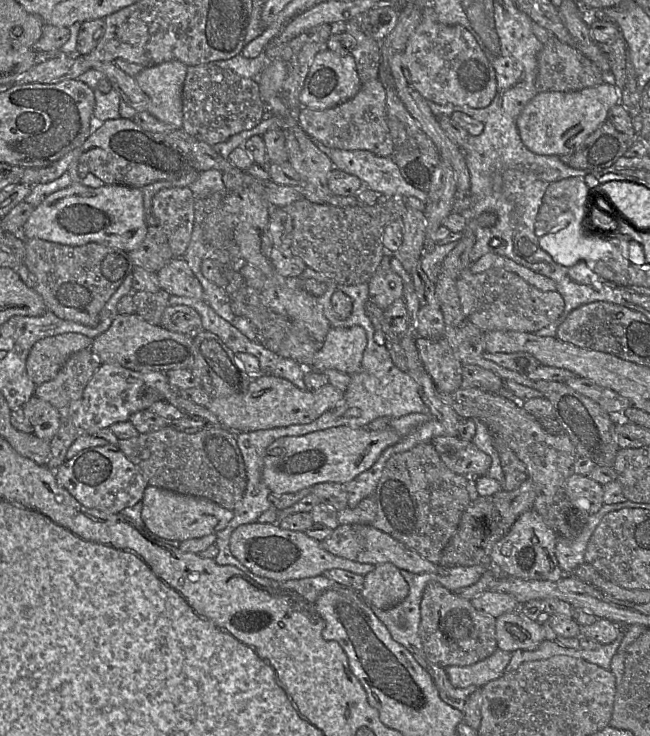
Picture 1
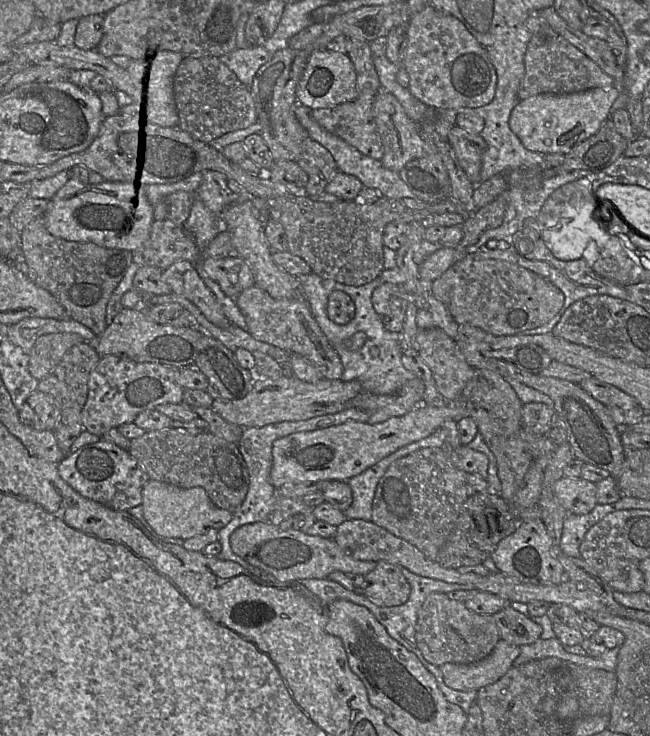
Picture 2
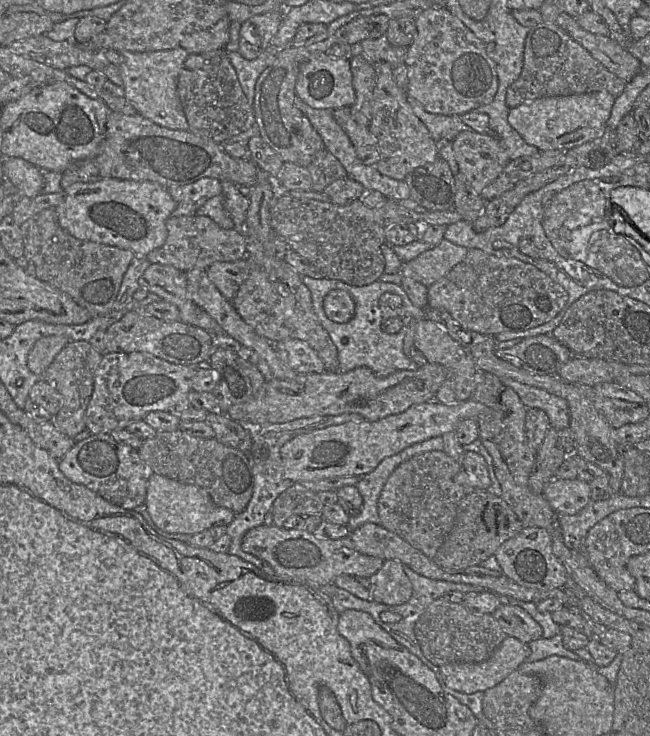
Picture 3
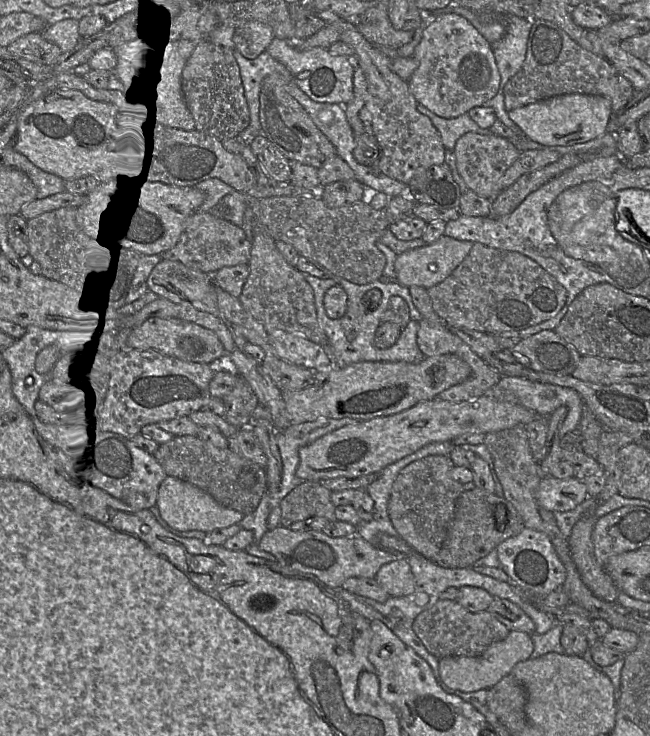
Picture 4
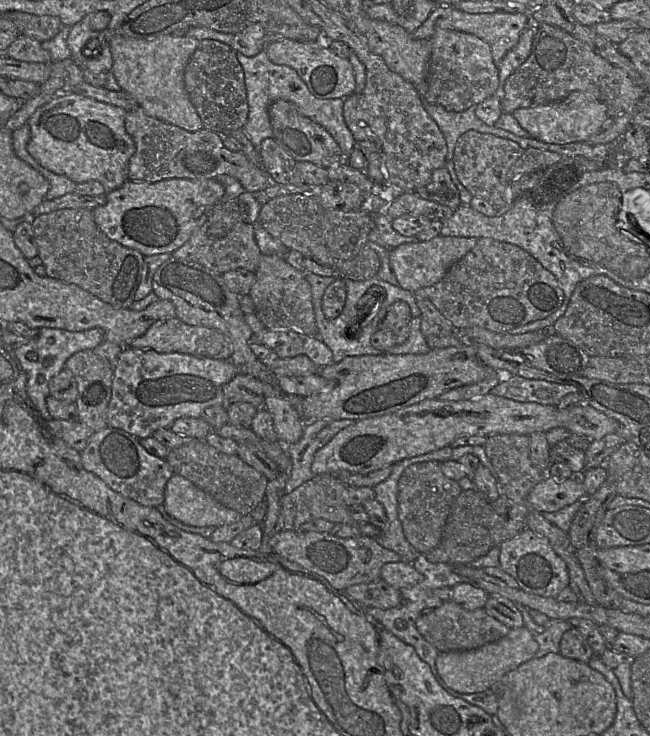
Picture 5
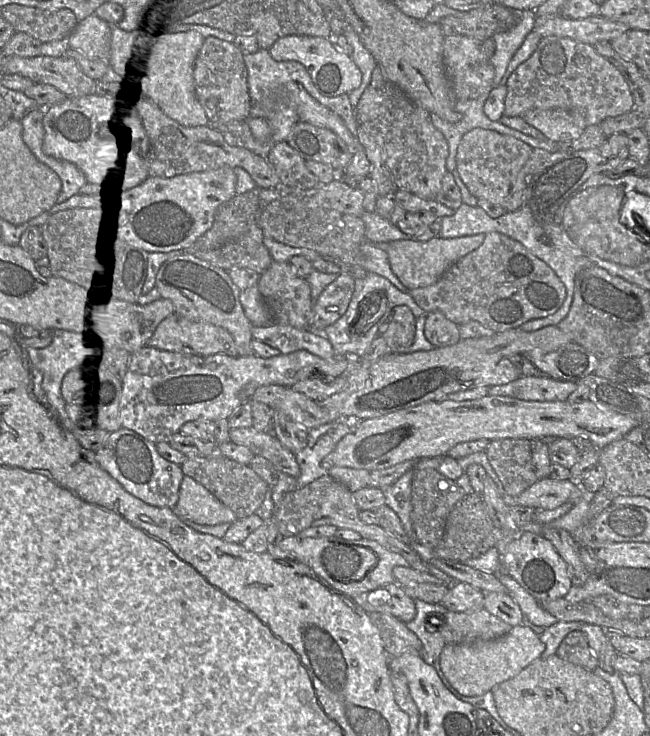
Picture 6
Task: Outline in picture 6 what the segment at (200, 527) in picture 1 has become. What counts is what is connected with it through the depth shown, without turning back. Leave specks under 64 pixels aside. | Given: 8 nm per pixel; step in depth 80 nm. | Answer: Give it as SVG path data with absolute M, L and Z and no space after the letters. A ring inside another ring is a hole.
M184 475L176 507L181 515L201 525L234 523L236 514L202 484Z

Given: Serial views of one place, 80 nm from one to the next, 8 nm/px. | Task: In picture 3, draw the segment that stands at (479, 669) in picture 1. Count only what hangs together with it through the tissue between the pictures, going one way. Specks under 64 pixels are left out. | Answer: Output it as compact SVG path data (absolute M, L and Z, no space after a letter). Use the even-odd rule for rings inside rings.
M507 636L484 661L449 662L439 668L442 679L449 688L465 694L484 692L515 671L530 652L528 644Z

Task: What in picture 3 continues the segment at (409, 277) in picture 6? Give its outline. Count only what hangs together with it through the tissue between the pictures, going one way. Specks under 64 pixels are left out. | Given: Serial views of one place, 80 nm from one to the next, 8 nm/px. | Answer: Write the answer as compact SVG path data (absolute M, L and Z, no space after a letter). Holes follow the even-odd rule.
M442 239L431 249L403 263L400 272L402 277L410 277L425 286L430 286L461 262L467 252L468 248L465 246Z

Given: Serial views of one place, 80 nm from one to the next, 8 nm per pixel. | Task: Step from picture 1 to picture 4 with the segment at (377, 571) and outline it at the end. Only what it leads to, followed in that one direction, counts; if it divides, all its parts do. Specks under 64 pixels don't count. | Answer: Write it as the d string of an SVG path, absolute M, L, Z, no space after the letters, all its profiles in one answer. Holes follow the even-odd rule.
M406 557L381 566L375 576L377 583L393 597L410 595L415 590L415 579Z

